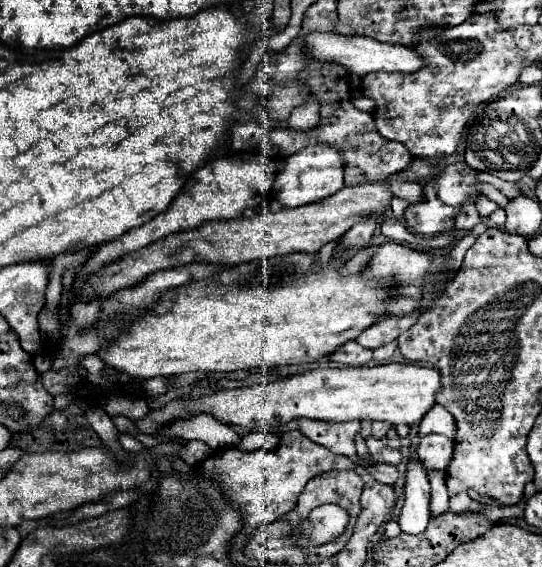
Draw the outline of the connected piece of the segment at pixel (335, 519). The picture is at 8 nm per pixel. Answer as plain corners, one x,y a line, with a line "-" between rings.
325,504
311,510
305,524
299,524
295,528
295,534
299,536
305,532
305,538
291,538
291,540
295,546
315,548
341,536
347,528
347,522
349,522
349,514
345,508
337,504

